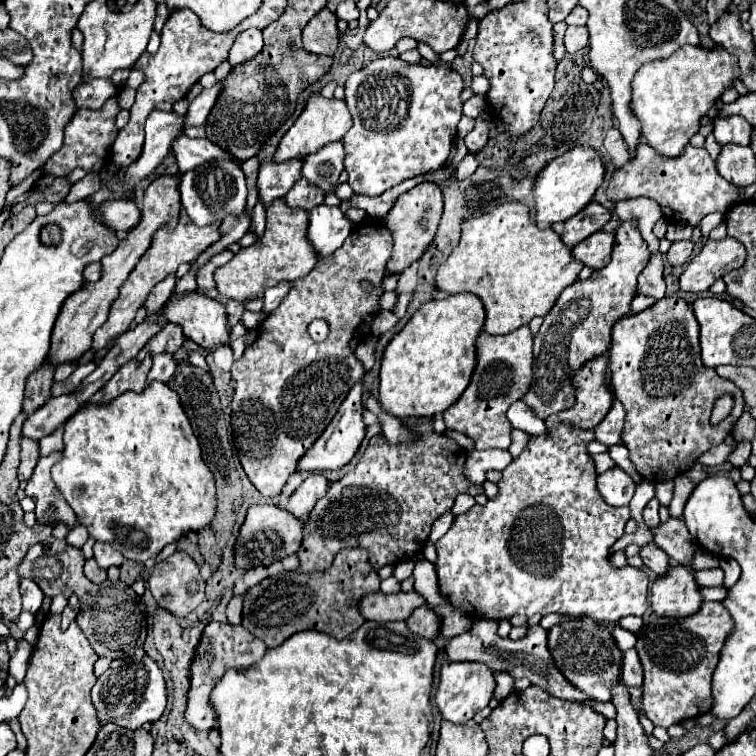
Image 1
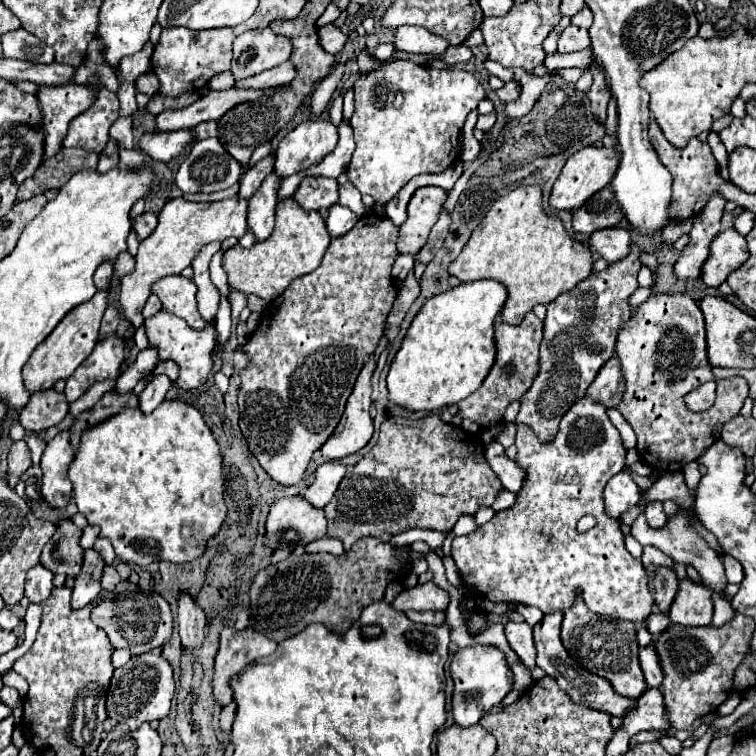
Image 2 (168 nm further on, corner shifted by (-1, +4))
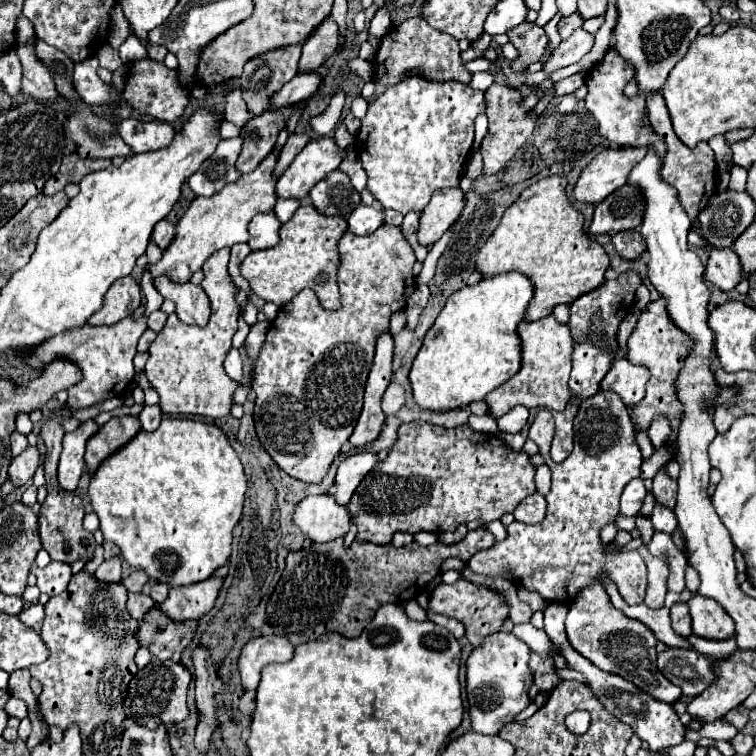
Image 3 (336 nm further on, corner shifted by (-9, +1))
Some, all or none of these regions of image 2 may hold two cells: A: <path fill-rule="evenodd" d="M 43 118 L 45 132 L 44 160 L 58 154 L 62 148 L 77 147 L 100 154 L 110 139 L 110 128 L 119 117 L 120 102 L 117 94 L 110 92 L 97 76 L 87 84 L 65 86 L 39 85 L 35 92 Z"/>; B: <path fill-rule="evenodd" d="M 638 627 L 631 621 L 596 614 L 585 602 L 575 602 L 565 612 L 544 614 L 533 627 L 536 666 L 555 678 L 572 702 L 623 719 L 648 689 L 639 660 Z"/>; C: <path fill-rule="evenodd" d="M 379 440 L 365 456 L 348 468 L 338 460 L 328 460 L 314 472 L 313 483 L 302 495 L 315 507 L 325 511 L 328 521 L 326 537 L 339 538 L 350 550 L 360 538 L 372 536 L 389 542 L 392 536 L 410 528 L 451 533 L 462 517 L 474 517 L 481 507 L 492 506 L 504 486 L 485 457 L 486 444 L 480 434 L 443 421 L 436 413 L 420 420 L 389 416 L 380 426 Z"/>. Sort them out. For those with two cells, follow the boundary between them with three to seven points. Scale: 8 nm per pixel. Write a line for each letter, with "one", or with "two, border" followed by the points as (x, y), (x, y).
A: two, border (85, 85), (95, 91), (94, 98), (68, 124), (61, 142), (63, 147)
B: two, border (562, 612), (559, 635), (566, 651), (584, 667), (604, 677), (619, 693), (635, 699)
C: two, border (349, 468), (332, 497), (321, 508)

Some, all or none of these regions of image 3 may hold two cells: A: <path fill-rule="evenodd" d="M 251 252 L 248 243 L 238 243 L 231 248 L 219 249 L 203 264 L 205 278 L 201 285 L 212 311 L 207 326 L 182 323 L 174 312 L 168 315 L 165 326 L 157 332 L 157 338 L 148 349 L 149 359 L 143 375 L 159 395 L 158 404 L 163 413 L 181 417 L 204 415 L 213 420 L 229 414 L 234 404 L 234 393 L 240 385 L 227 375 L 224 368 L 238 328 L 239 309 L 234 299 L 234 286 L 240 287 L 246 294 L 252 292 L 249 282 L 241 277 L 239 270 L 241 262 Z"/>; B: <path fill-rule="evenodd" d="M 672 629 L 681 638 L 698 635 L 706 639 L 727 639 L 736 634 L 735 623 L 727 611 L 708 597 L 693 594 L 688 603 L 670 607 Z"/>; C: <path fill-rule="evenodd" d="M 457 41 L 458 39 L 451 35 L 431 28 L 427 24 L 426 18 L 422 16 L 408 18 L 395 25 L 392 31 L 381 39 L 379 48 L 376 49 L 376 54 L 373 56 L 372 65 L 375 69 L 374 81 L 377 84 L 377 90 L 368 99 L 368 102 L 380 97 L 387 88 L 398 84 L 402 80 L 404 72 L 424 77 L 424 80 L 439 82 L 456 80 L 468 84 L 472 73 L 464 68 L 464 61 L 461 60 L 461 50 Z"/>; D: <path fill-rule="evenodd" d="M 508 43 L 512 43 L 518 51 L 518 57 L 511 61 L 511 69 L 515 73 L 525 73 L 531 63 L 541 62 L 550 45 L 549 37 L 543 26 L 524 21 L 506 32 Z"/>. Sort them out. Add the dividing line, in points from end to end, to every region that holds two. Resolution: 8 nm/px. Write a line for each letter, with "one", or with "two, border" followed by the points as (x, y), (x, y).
A: two, border (230, 248), (227, 272), (234, 285)
B: two, border (688, 603), (690, 618), (693, 633)
C: one
D: one

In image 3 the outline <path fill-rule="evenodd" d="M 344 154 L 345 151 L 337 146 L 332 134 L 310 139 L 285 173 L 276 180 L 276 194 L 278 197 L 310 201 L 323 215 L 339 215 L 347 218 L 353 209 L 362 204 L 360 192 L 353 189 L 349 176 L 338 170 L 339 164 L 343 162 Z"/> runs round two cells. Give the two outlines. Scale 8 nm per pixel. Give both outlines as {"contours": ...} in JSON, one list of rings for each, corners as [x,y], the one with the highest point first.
{"contours":[[[[332,134],[310,139],[276,180],[276,194],[288,199],[307,200],[315,184],[319,184],[331,171],[338,170],[344,154]]],[[[339,170],[331,171],[308,193],[307,201],[319,213],[347,218],[361,204],[360,192],[355,191],[349,176]]]]}

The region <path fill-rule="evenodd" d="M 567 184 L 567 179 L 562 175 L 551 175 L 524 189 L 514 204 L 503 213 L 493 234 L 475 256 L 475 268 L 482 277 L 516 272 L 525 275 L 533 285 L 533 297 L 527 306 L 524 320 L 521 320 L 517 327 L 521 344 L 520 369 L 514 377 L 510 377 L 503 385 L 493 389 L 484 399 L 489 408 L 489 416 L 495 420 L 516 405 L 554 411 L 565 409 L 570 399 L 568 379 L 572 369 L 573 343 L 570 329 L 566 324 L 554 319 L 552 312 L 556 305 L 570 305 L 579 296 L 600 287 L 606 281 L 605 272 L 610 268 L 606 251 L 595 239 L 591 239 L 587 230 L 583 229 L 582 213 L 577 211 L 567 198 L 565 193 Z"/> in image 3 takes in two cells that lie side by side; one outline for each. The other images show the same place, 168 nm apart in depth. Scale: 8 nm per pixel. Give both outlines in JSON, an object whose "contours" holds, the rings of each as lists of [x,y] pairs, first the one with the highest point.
{"contours":[[[[551,175],[539,179],[519,194],[518,199],[503,213],[493,234],[489,236],[483,248],[475,256],[476,271],[482,277],[490,277],[505,273],[521,273],[533,285],[533,297],[527,306],[524,320],[538,321],[552,315],[556,305],[570,305],[579,296],[594,291],[605,281],[605,272],[610,268],[609,256],[604,248],[591,239],[587,230],[583,229],[584,217],[572,206],[566,196],[565,186],[568,181],[562,175]]],[[[549,315],[538,321],[521,320],[517,334],[521,344],[520,369],[514,377],[510,377],[503,385],[485,396],[489,416],[496,420],[516,405],[554,411],[565,409],[570,399],[568,379],[572,369],[573,353],[570,329]]]]}

